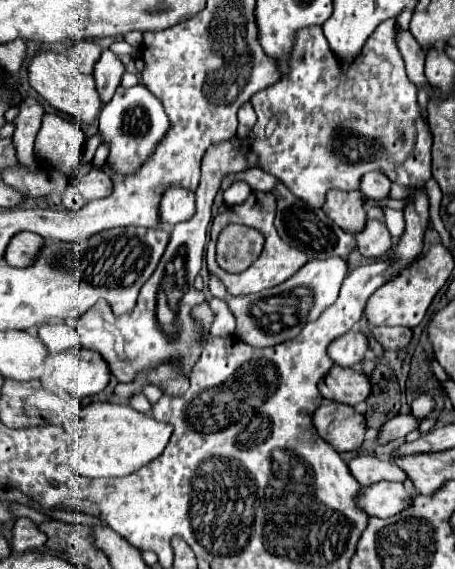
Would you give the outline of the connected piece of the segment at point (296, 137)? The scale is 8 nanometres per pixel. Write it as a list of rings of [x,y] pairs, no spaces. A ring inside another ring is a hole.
[[[386,19],[386,21],[382,21],[380,25],[378,25],[378,29],[368,37],[368,41],[366,41],[366,45],[362,47],[362,53],[358,55],[358,59],[354,61],[354,65],[350,65],[350,69],[346,71],[346,73],[338,73],[338,61],[334,61],[334,53],[330,53],[330,47],[326,45],[326,37],[324,37],[324,33],[322,33],[322,29],[320,27],[306,27],[306,29],[300,29],[298,31],[298,45],[294,47],[294,57],[290,59],[290,73],[282,79],[282,81],[278,81],[278,83],[274,83],[274,85],[270,85],[270,87],[266,87],[266,89],[262,89],[262,91],[258,91],[256,95],[252,95],[250,97],[250,103],[252,103],[252,107],[254,107],[254,111],[256,111],[256,115],[258,115],[258,123],[254,125],[254,129],[250,131],[250,135],[256,139],[254,141],[254,145],[252,145],[252,151],[256,151],[258,155],[260,155],[260,161],[258,161],[258,167],[262,167],[262,171],[266,171],[266,173],[270,173],[270,175],[274,175],[274,177],[278,177],[296,197],[302,197],[308,205],[314,205],[314,207],[322,207],[324,205],[324,199],[326,199],[326,193],[330,191],[330,189],[342,189],[342,191],[354,191],[354,189],[358,189],[360,187],[360,179],[364,177],[364,173],[368,173],[368,171],[382,171],[384,175],[388,175],[390,177],[390,181],[394,181],[394,183],[404,183],[404,185],[414,185],[414,187],[420,187],[426,179],[430,179],[430,145],[432,145],[432,135],[430,135],[430,129],[428,129],[428,125],[424,123],[424,119],[422,119],[422,115],[420,115],[420,109],[418,109],[418,103],[416,103],[416,85],[414,83],[410,83],[410,79],[406,77],[406,69],[404,69],[404,61],[402,61],[402,55],[398,53],[398,47],[394,45],[394,33],[396,33],[396,19]]]

